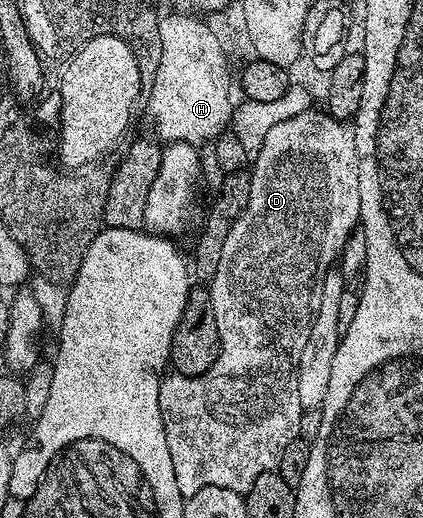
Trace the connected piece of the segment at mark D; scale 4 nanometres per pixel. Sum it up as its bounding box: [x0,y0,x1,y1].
[159,112,361,499]

